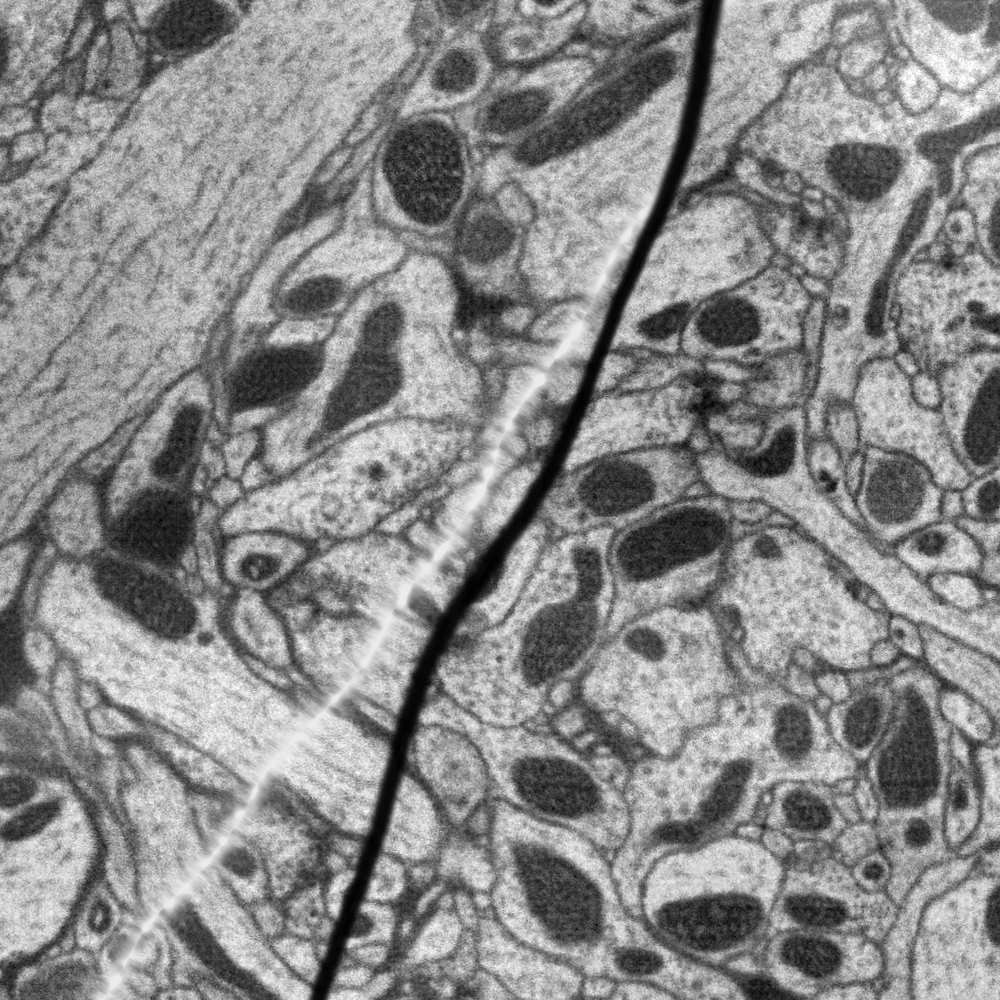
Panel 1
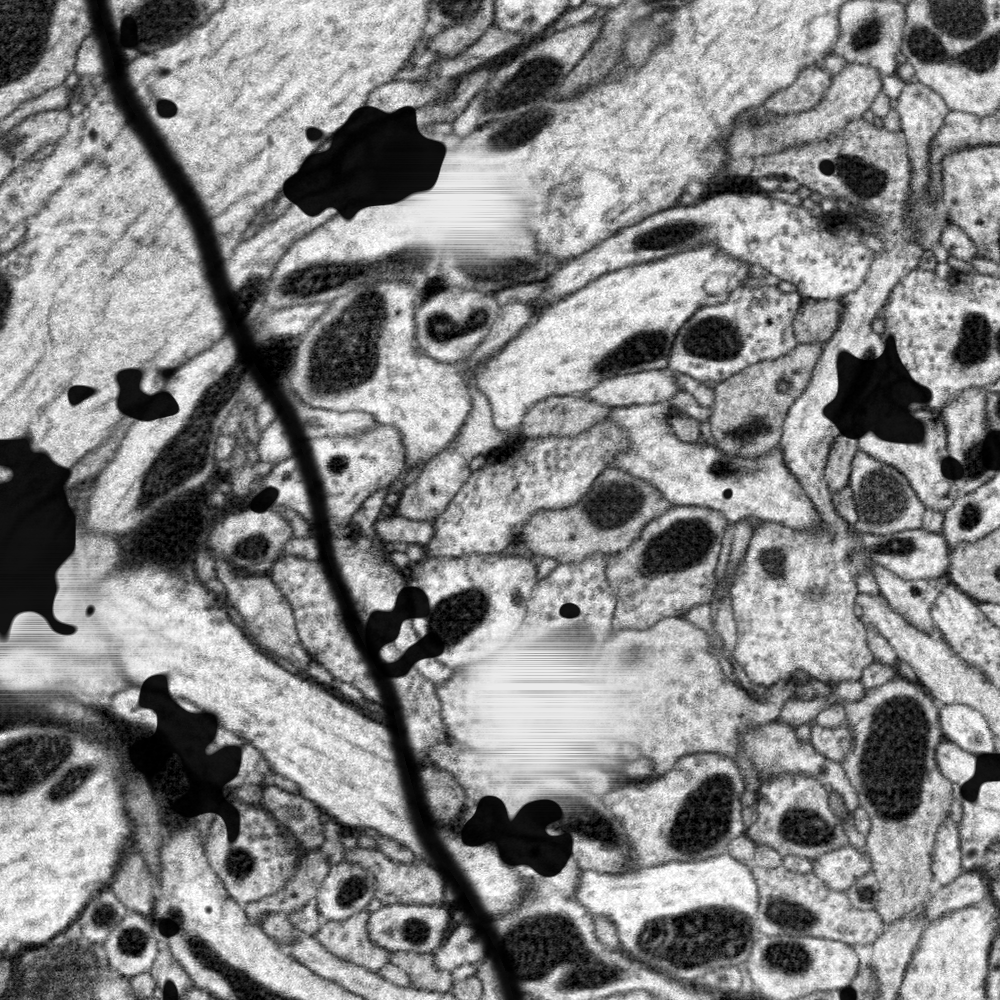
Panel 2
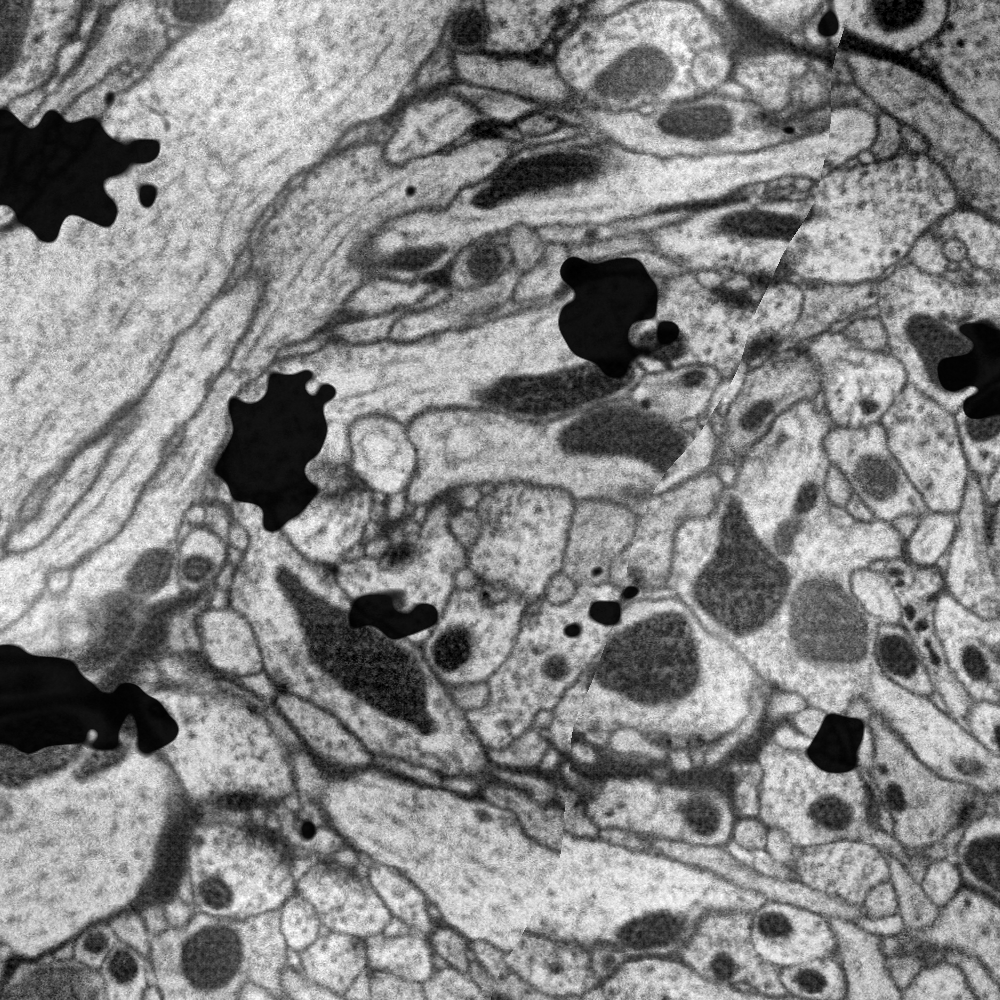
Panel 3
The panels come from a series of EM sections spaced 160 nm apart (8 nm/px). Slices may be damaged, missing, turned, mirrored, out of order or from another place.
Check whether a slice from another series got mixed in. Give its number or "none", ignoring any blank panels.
none

